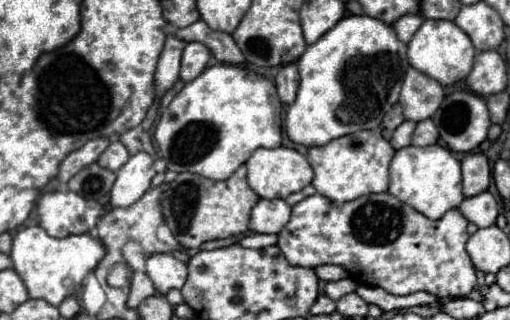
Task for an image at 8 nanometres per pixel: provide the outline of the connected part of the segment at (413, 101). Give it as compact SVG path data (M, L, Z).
M409 69L403 79L399 105L403 107L403 115L407 121L419 123L423 119L433 117L443 97L445 91L435 79L419 73L417 69Z

